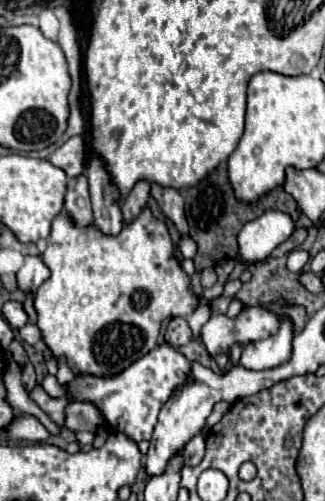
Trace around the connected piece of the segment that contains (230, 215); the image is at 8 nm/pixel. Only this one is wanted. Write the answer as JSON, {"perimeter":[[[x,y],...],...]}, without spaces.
{"perimeter":[[[220,162],[220,166],[212,174],[208,174],[196,186],[188,188],[184,192],[184,198],[186,198],[186,216],[188,216],[188,224],[190,224],[190,236],[198,244],[198,254],[194,256],[196,270],[210,268],[210,266],[218,264],[224,258],[236,258],[238,256],[238,242],[236,242],[238,232],[242,230],[242,226],[248,220],[262,216],[264,210],[268,210],[268,208],[282,210],[282,212],[288,212],[294,220],[298,218],[298,212],[300,212],[300,208],[296,206],[294,198],[290,194],[286,194],[282,188],[270,190],[256,204],[248,204],[248,202],[238,200],[234,196],[232,184],[228,180],[226,162]]]}

